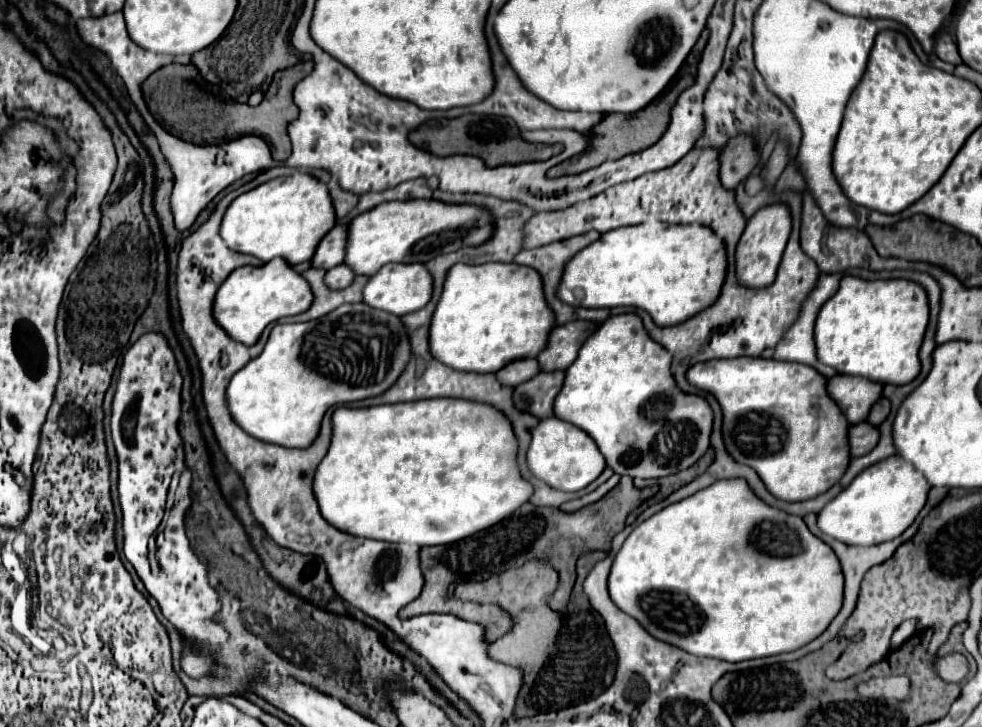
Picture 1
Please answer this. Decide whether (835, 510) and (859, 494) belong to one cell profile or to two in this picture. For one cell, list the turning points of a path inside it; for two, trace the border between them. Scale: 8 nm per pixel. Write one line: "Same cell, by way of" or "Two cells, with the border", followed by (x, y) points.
Same cell, by way of (847, 499)

